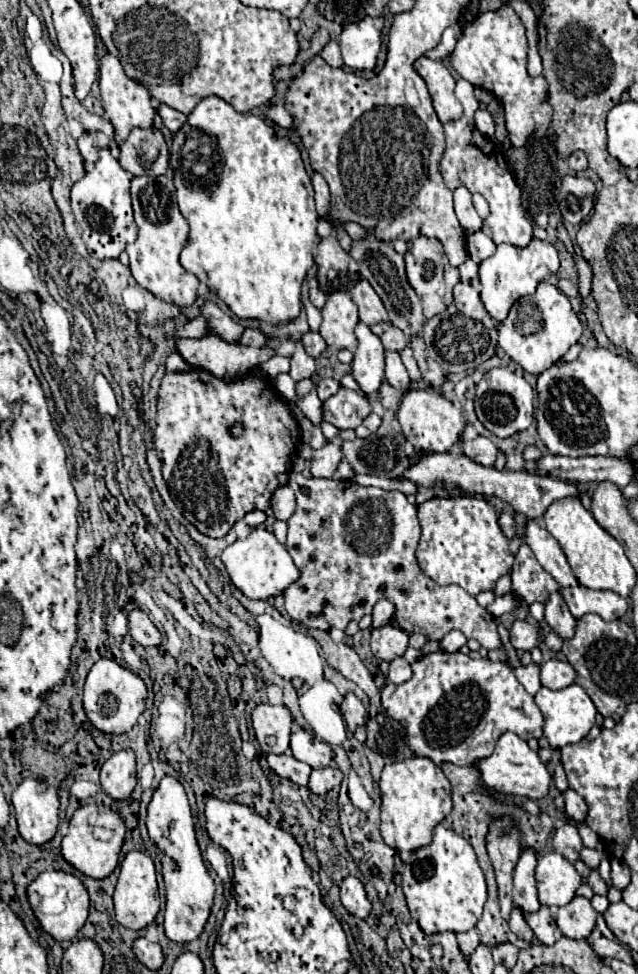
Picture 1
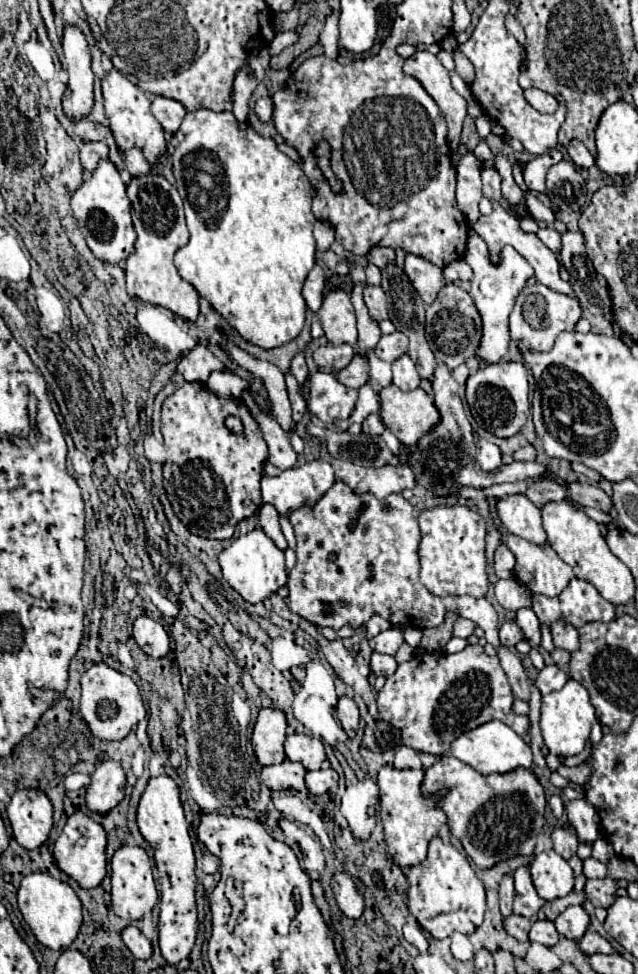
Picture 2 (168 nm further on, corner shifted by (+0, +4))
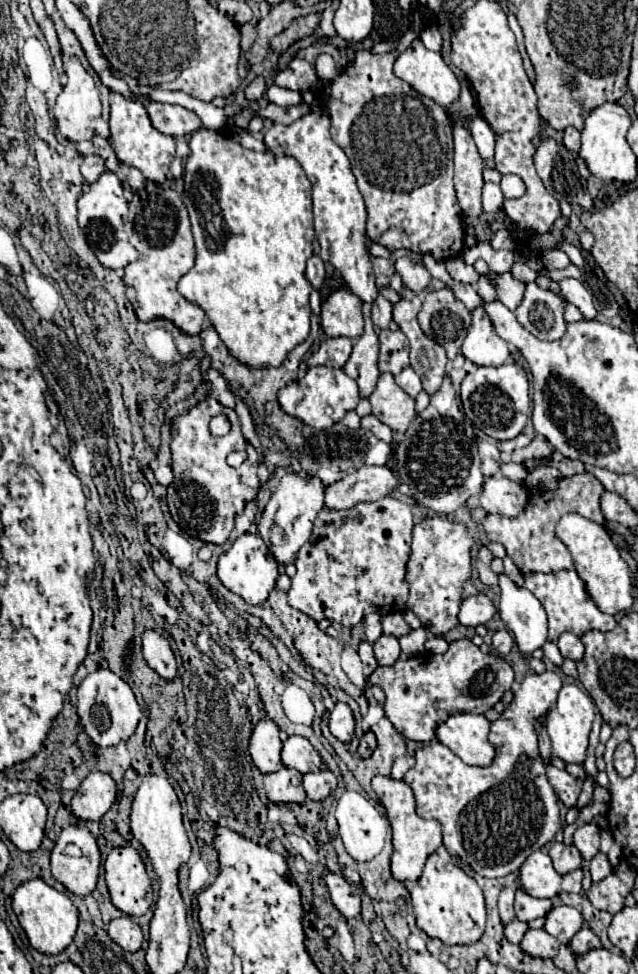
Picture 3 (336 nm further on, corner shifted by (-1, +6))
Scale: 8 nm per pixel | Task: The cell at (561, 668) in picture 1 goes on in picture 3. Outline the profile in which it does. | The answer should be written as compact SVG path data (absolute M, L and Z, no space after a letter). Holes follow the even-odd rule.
M544 671L542 675L534 673L520 683L520 689L514 693L514 701L508 705L502 717L492 723L490 739L496 747L496 759L490 767L466 765L454 753L442 753L442 743L432 741L430 745L416 751L416 765L404 775L404 781L412 787L416 797L416 813L424 819L438 819L448 853L458 855L482 877L504 877L520 869L530 853L542 849L560 829L558 799L546 779L544 761L540 757L538 737L534 731L534 721L544 717L556 703L560 687L562 679L556 671Z

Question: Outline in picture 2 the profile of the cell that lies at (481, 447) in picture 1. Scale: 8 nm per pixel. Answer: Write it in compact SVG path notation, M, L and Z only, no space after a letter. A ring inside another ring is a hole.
M477 439L477 463L483 471L495 471L501 467L501 451L495 443L489 443L487 439Z

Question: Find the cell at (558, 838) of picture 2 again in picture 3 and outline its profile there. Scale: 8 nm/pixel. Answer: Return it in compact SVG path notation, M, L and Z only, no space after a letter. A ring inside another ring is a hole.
M554 841L550 847L550 857L552 857L554 869L562 875L582 867L582 855L574 845L564 845L564 843Z

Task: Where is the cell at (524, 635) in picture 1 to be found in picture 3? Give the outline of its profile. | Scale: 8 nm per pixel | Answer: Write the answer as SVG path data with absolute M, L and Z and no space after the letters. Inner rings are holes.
M496 631L494 633L494 637L492 637L492 647L496 649L496 653L500 653L500 655L506 655L510 649L512 649L512 645L514 645L514 639L512 639L512 635L508 633L508 631Z

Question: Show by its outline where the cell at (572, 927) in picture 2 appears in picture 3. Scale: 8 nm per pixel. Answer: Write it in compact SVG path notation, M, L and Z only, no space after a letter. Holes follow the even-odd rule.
M558 905L546 915L544 929L550 935L554 935L558 941L568 943L582 929L582 925L584 925L584 919L582 919L580 911L576 911L574 907L568 907L568 905Z

